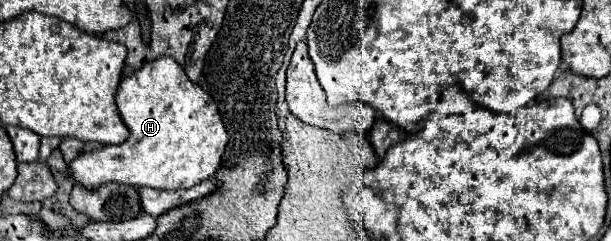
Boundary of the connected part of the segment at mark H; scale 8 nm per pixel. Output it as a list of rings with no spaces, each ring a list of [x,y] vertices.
[[[157,58],[123,78],[115,100],[129,138],[123,144],[105,146],[75,158],[69,164],[69,180],[89,190],[109,182],[153,190],[181,190],[215,174],[229,142],[227,130],[215,100],[189,80],[173,58]]]

